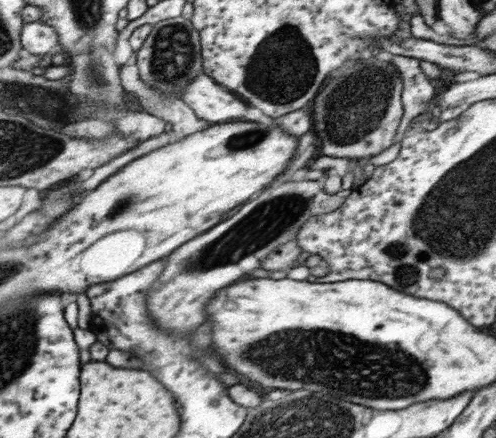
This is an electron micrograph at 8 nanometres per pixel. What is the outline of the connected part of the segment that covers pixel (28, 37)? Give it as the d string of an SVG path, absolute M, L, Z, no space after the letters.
M43 20L27 23L23 29L22 43L25 49L33 54L54 53L61 46L61 36L55 26Z

